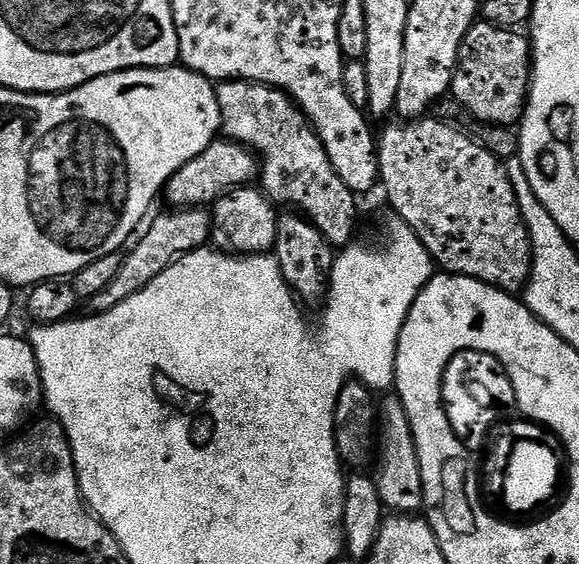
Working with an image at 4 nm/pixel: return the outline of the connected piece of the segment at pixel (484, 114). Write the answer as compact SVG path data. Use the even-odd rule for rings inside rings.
M475 22L468 30L465 38L462 39L462 45L458 51L458 64L454 68L452 96L466 111L473 114L475 120L483 120L485 124L514 126L522 119L531 79L532 49L529 39L518 30L498 28L494 24L485 22Z

